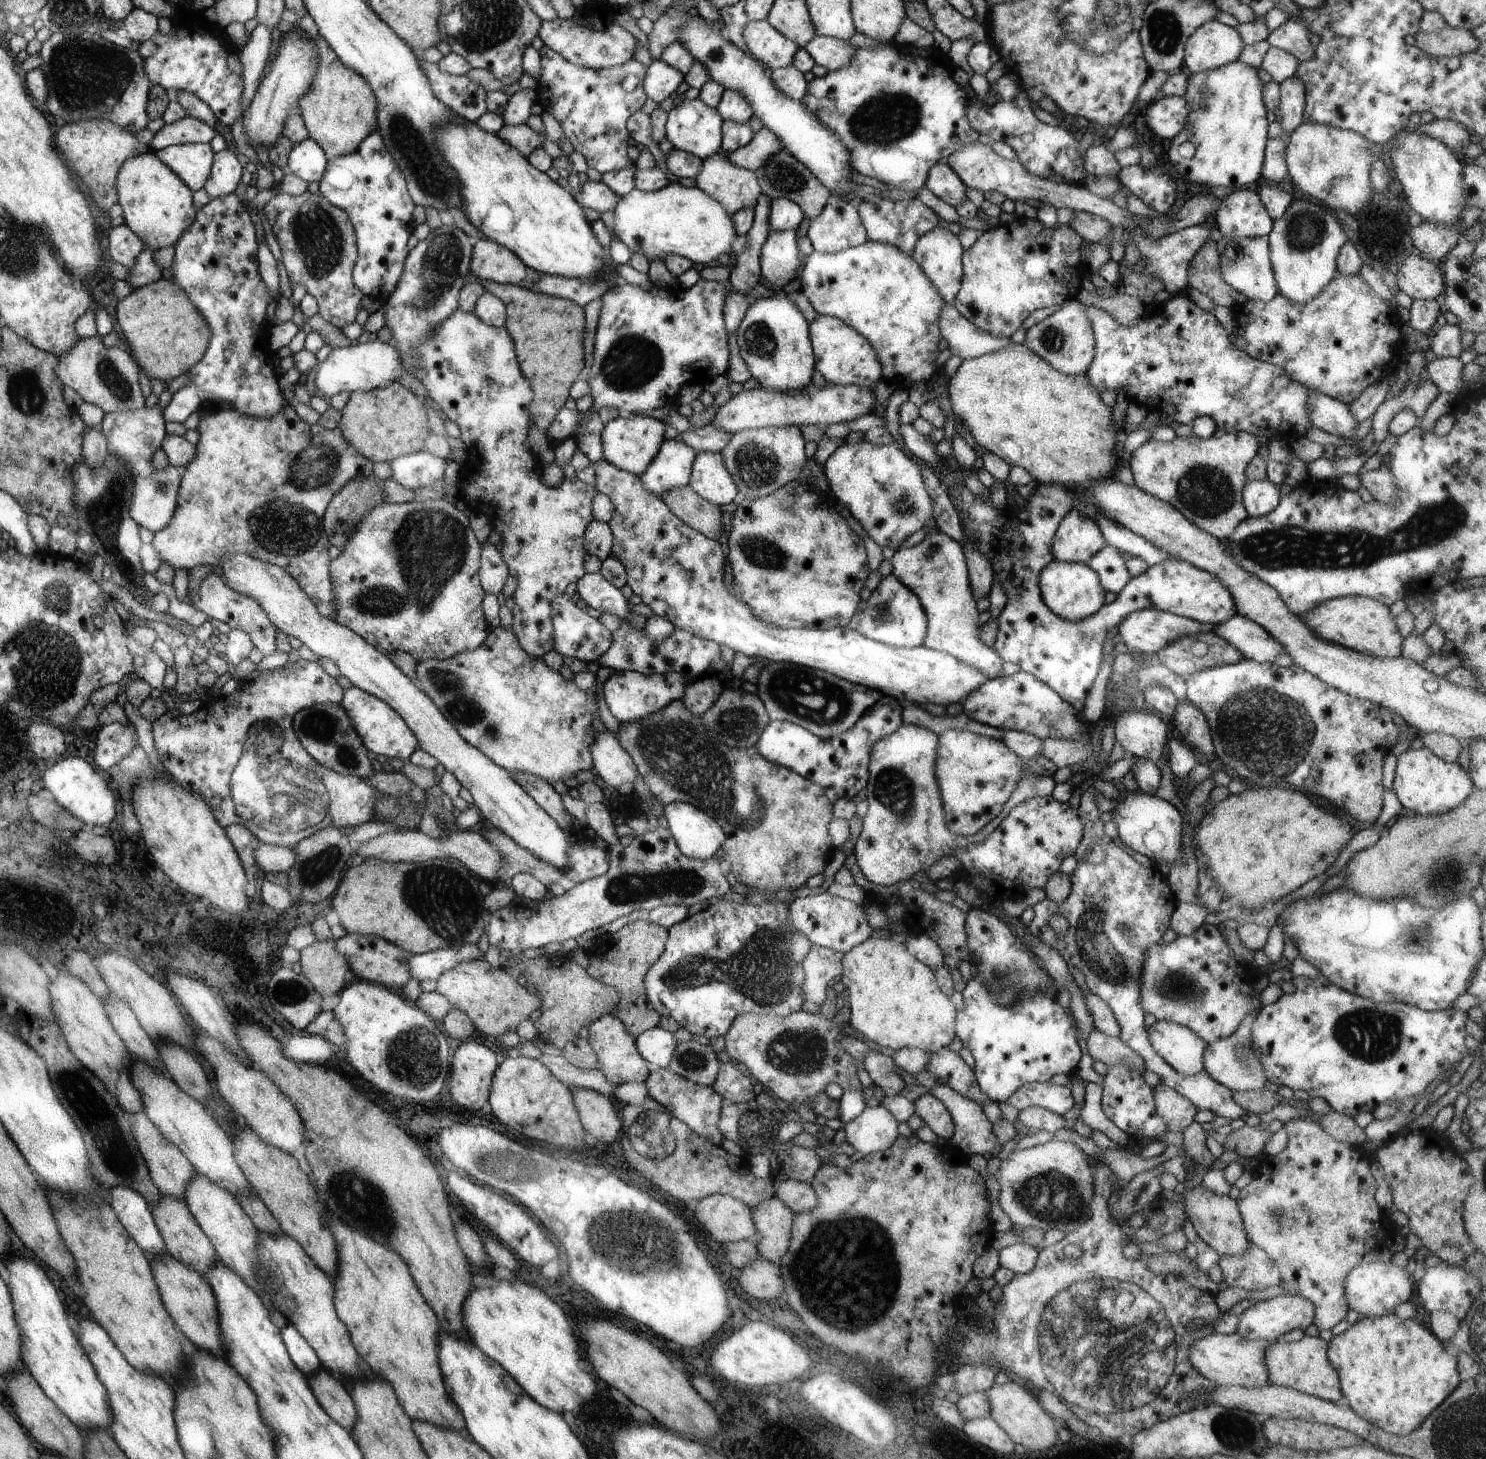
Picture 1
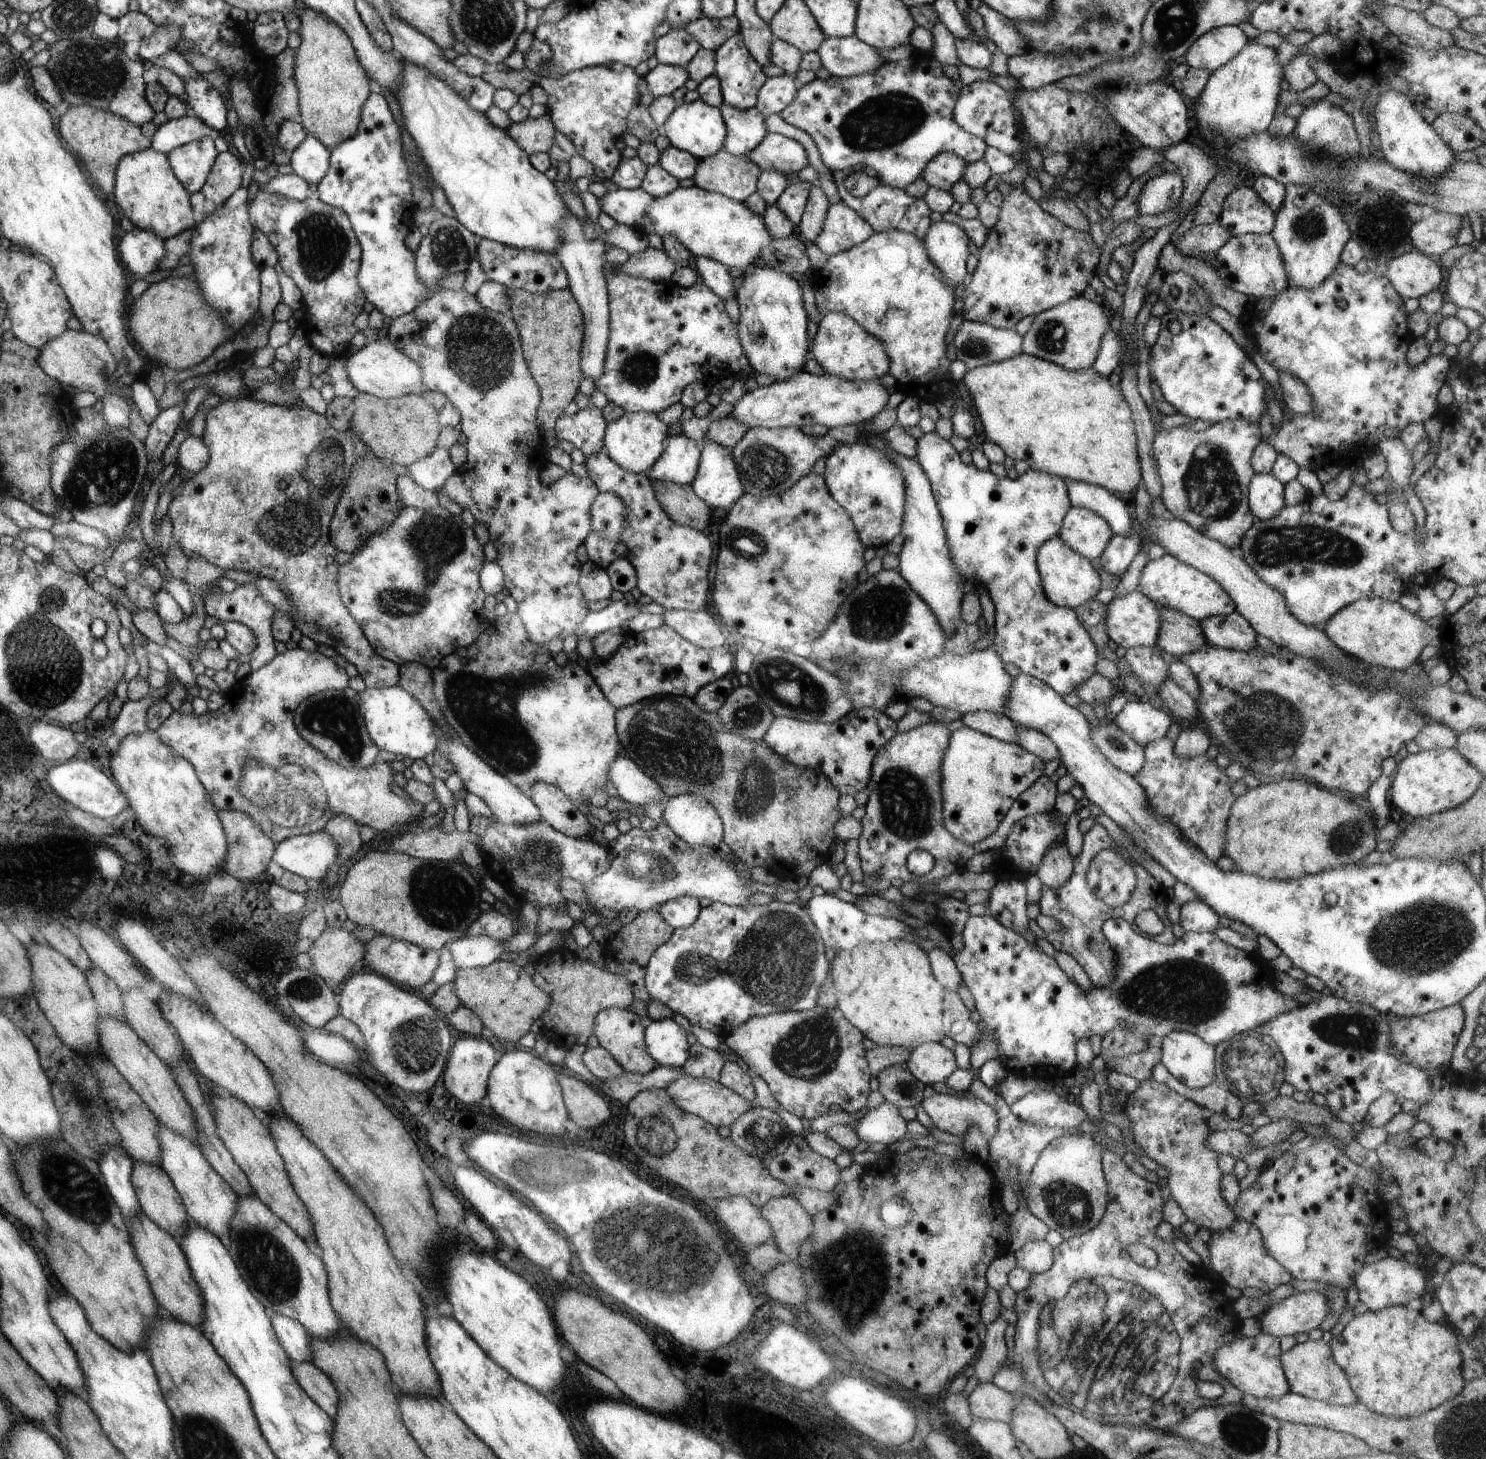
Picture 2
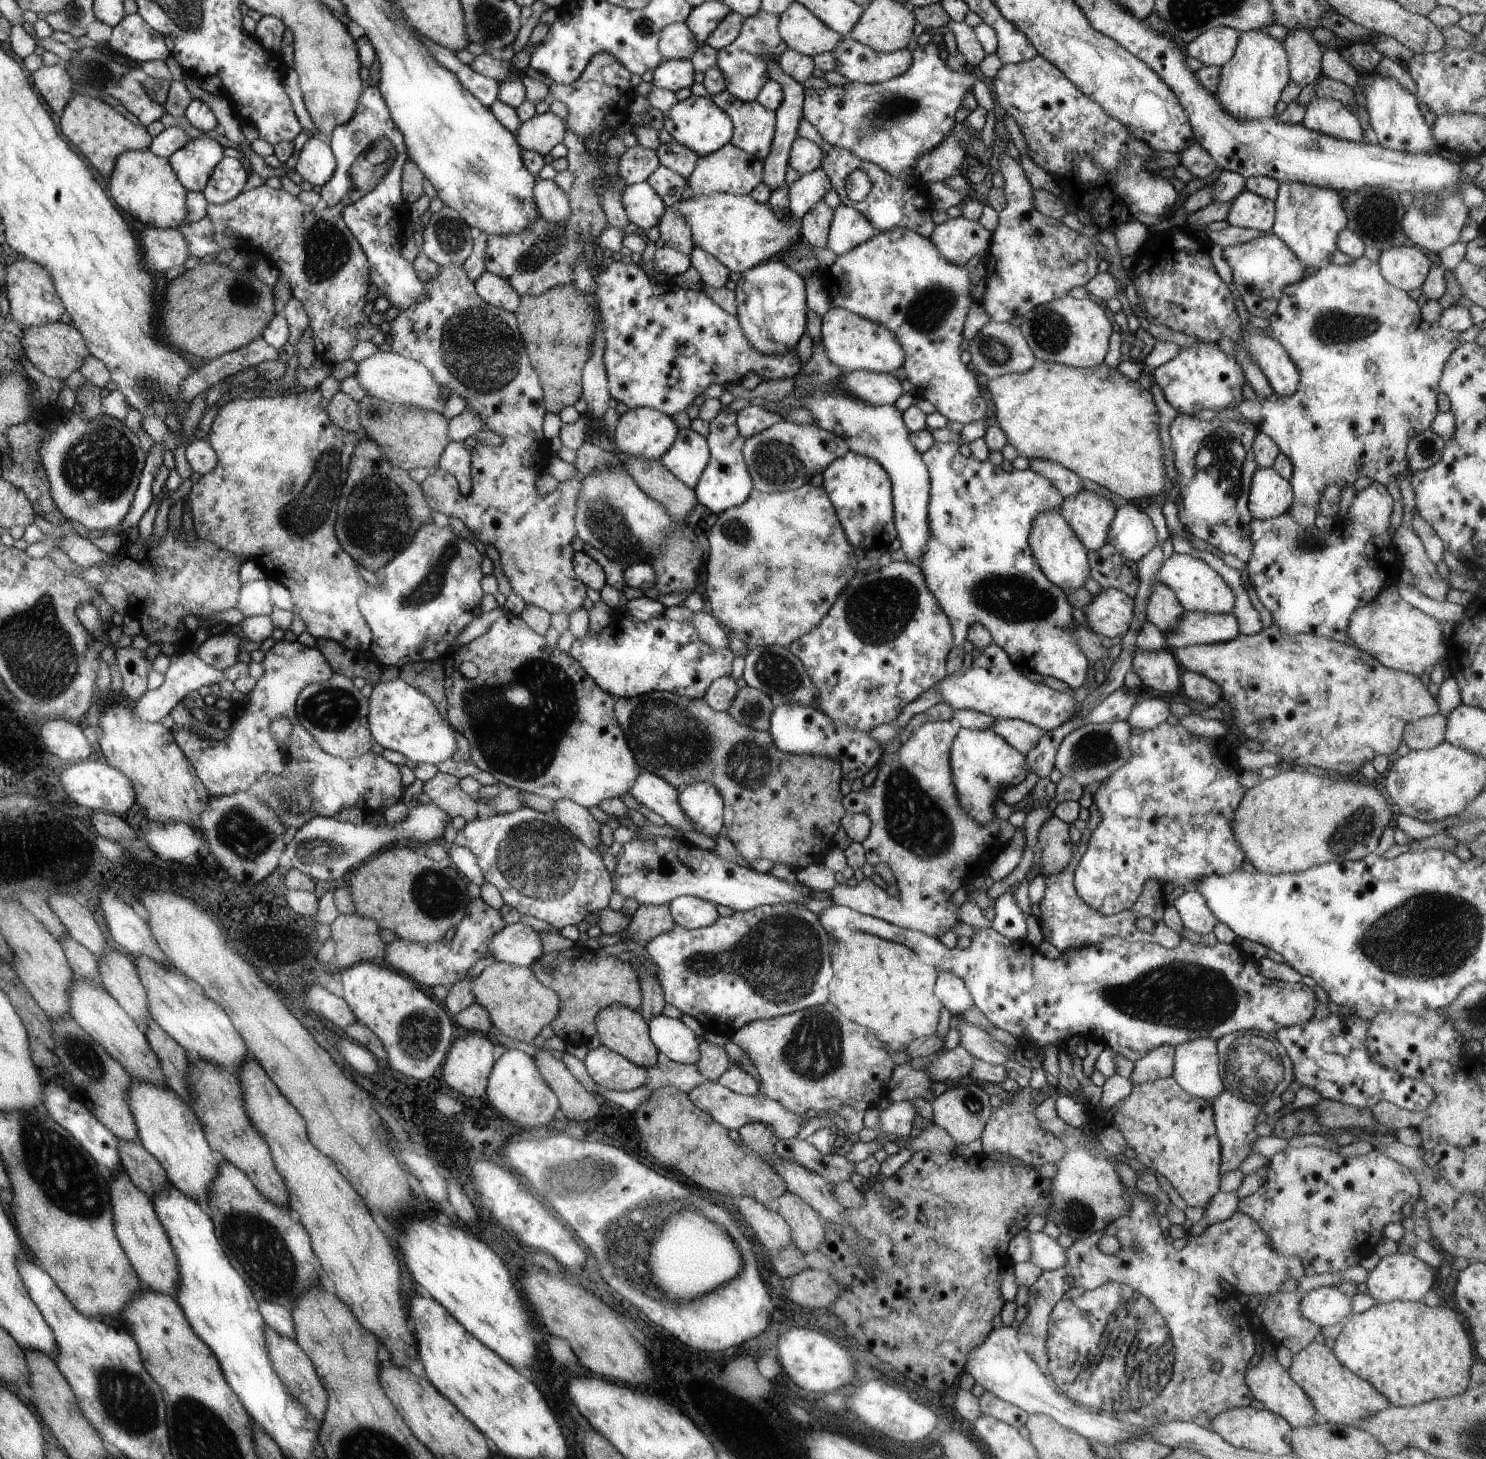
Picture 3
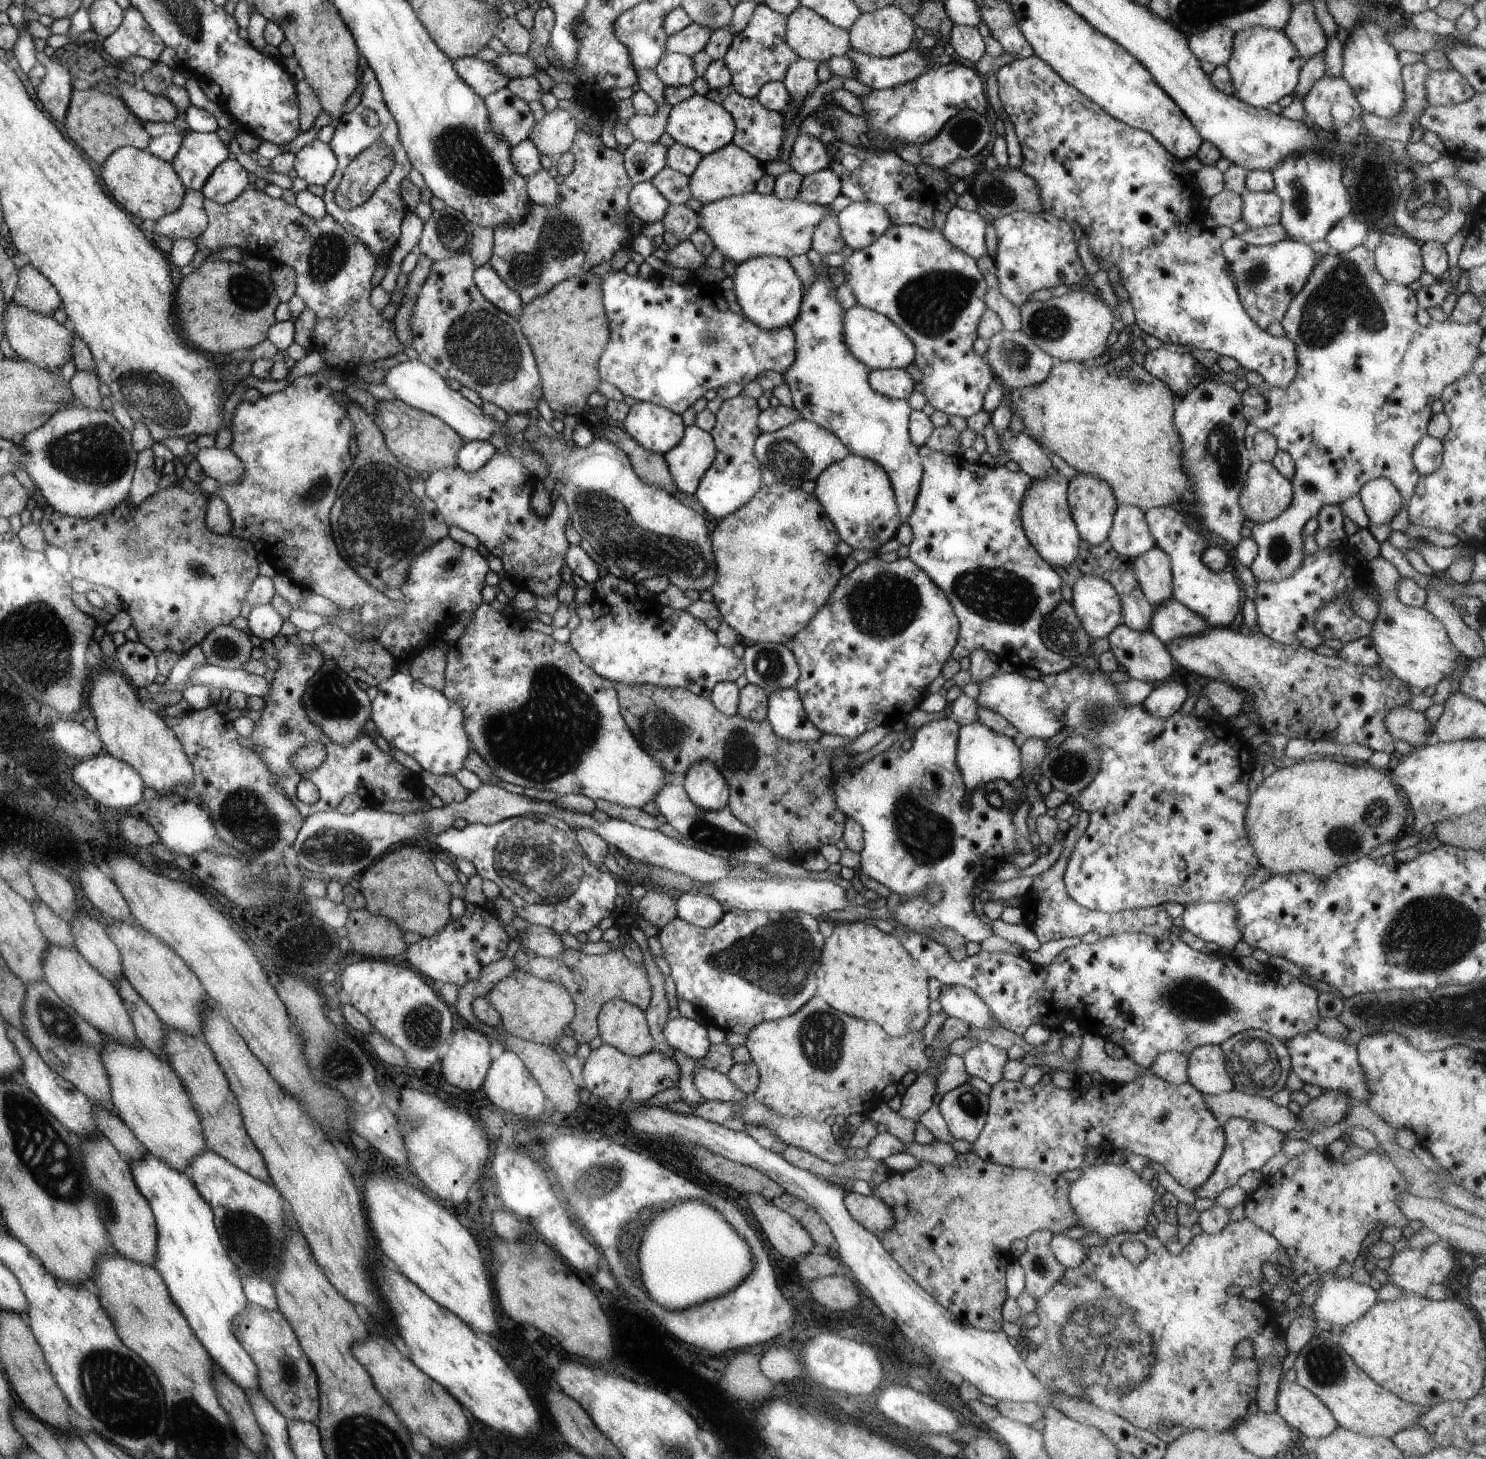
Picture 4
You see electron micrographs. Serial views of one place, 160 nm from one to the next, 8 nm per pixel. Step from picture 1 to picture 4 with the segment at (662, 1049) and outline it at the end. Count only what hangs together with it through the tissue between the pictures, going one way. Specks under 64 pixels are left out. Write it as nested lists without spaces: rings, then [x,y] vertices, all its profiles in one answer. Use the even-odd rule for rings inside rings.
[[[679,1017],[664,1025],[664,1036],[668,1044],[682,1055],[692,1057],[696,1062],[710,1050],[708,1030],[696,1020]]]

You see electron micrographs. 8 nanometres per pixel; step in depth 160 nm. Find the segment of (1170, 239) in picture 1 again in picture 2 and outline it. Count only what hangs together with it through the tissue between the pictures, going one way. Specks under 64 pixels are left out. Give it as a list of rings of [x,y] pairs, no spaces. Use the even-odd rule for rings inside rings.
[[[1218,221],[1207,225],[1194,225],[1186,234],[1178,239],[1176,248],[1188,257],[1196,257],[1200,252],[1216,253],[1226,244],[1233,234]]]

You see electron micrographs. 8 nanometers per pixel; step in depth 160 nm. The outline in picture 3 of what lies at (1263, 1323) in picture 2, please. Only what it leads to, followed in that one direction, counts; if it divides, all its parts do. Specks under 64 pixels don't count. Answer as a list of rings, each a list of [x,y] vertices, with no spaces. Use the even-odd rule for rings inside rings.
[[[1327,1286],[1306,1293],[1300,1306],[1304,1318],[1321,1327],[1334,1326],[1352,1312],[1352,1298],[1337,1286]]]

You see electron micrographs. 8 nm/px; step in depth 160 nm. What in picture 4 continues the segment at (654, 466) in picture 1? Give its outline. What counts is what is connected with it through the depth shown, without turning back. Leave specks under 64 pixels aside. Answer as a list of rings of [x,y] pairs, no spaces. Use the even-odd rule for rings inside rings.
[[[688,426],[683,440],[666,454],[667,465],[677,488],[686,494],[695,494],[716,456],[718,448],[714,436],[699,426]]]

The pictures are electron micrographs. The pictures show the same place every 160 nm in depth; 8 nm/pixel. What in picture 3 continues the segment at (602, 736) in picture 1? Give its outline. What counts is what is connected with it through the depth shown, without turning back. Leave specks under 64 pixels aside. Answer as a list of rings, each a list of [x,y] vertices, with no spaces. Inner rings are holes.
[[[647,771],[639,773],[630,791],[638,803],[660,815],[666,821],[666,825],[682,832],[696,832],[696,826],[688,820],[688,816],[680,807],[680,792],[681,790],[674,788],[671,783]]]

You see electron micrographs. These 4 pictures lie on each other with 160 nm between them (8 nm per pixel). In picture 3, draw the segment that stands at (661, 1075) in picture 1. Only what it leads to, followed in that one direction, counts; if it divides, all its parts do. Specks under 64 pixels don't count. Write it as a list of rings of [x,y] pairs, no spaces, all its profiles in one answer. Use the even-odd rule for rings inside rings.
[[[707,1081],[696,1088],[692,1088],[687,1096],[699,1110],[702,1110],[705,1114],[708,1114],[714,1122],[727,1128],[728,1131],[739,1130],[744,1124],[754,1124],[754,1122],[762,1122],[766,1124],[772,1134],[776,1138],[790,1139],[800,1132],[805,1126],[804,1116],[800,1114],[794,1114],[790,1110],[786,1110],[784,1106],[780,1105],[780,1102],[772,1100],[769,1097],[763,1096],[760,1093],[757,1095],[742,1095],[721,1086],[718,1082]]]

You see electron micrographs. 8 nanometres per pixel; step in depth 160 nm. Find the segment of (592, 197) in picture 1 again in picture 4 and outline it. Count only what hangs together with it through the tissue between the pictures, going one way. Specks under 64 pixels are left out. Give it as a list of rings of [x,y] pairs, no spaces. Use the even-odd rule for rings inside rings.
[[[652,181],[636,183],[629,194],[629,207],[642,225],[662,221],[672,204]]]

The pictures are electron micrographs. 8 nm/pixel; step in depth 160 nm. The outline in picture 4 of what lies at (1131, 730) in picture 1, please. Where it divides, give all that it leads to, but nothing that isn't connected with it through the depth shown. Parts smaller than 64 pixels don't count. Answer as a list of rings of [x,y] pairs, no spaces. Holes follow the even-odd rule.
[[[1164,681],[1143,700],[1143,707],[1158,718],[1168,718],[1180,710],[1188,698],[1188,691],[1184,684],[1177,681]]]

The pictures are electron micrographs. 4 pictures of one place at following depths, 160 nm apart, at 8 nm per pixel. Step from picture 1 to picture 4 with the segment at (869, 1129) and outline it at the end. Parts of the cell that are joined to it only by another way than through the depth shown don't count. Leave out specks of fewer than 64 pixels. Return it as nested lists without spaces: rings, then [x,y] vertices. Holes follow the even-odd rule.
[[[928,1073],[916,1075],[916,1080],[902,1094],[902,1104],[898,1113],[918,1122],[919,1118],[934,1105],[933,1098],[936,1093],[937,1086],[932,1075]]]

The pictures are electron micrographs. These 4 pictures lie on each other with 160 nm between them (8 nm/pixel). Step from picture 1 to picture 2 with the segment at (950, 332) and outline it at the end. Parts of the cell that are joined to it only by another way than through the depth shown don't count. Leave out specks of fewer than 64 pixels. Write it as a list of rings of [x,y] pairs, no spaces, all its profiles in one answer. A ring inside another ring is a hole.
[[[964,321],[954,338],[959,358],[968,368],[1002,362],[1023,354],[1022,336],[1015,329],[994,328],[990,324]]]

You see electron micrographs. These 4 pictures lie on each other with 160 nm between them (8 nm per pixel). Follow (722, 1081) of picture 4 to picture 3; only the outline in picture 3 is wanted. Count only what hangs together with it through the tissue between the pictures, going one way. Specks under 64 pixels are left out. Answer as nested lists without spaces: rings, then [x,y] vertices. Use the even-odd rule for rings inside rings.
[[[659,1054],[659,1059],[654,1067],[646,1069],[646,1086],[648,1090],[653,1090],[662,1086],[674,1086],[681,1092],[688,1093],[692,1088],[700,1086],[707,1079],[698,1072],[696,1065],[681,1064],[673,1062]]]

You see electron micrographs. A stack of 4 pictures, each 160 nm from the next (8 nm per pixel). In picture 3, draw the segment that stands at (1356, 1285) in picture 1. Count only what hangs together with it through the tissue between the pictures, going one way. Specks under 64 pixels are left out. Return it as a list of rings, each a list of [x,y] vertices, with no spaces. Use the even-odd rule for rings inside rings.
[[[1412,1253],[1386,1256],[1368,1273],[1365,1283],[1368,1286],[1368,1294],[1375,1300],[1376,1305],[1393,1301],[1422,1303],[1425,1294],[1432,1290],[1436,1276],[1432,1266],[1419,1260]]]

